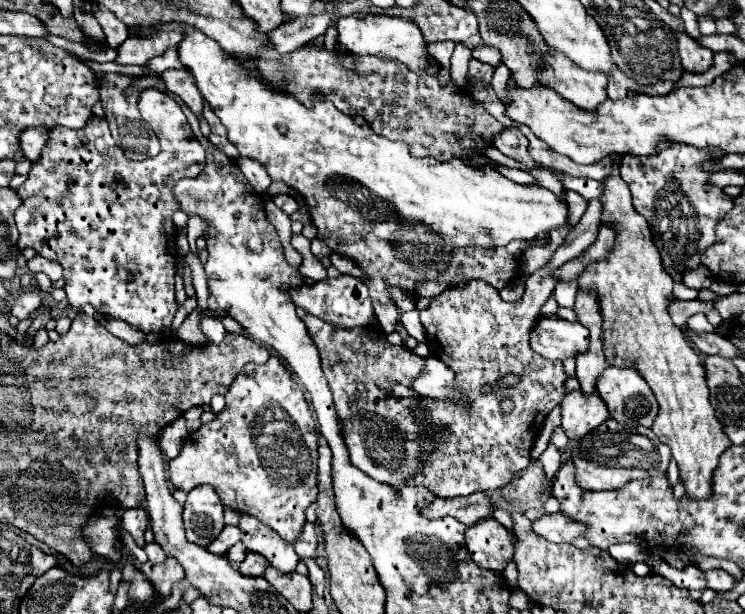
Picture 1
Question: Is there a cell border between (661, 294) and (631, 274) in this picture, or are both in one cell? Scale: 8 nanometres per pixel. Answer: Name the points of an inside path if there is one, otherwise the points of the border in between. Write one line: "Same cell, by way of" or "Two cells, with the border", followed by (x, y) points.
Same cell, by way of (647, 280)

